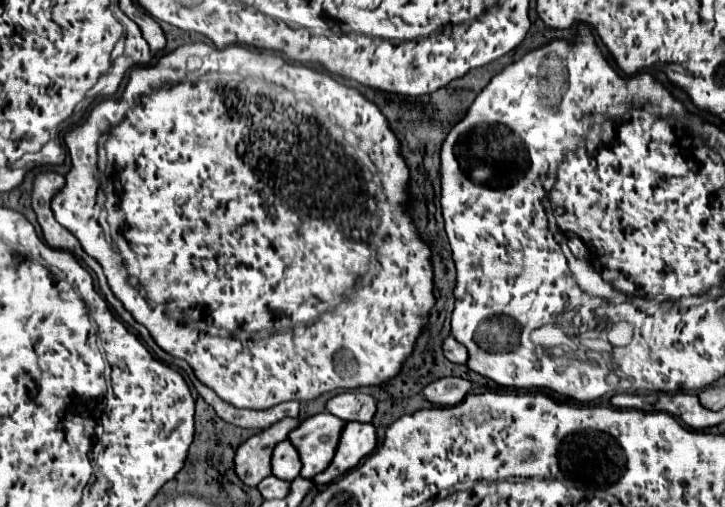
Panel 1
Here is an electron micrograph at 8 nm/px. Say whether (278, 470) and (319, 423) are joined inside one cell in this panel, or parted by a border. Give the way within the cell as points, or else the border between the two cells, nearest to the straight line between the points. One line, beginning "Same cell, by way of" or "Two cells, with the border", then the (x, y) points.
Two cells, with the border (288, 438), (300, 453), (300, 460), (302, 461), (300, 475)

